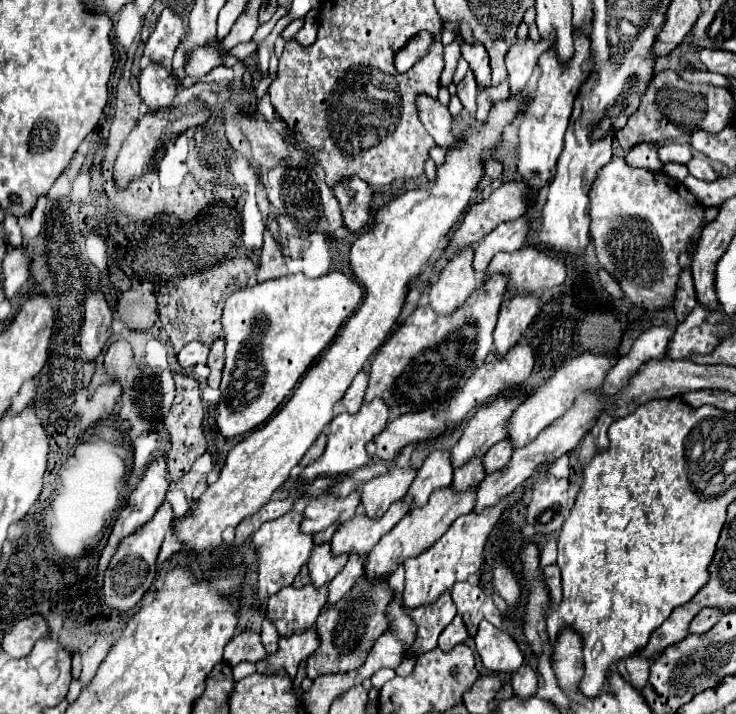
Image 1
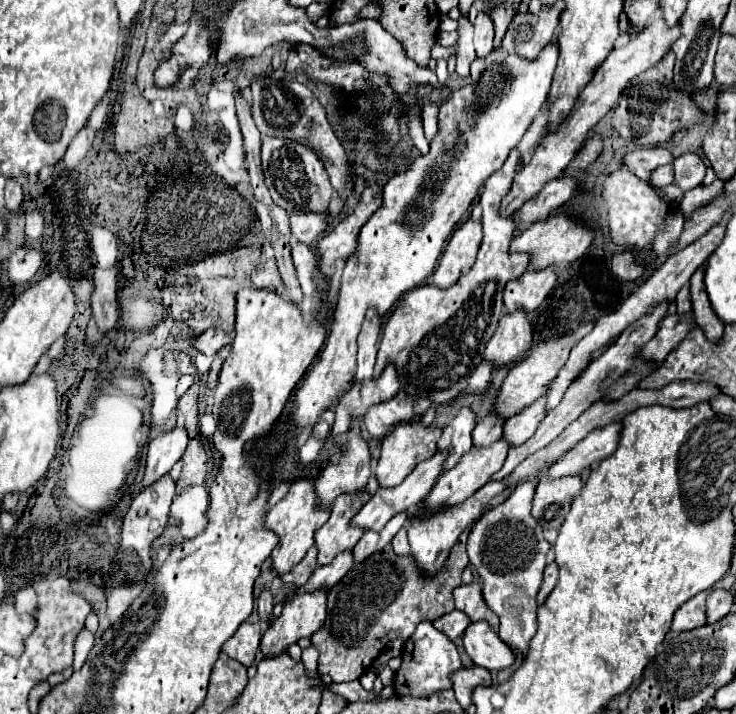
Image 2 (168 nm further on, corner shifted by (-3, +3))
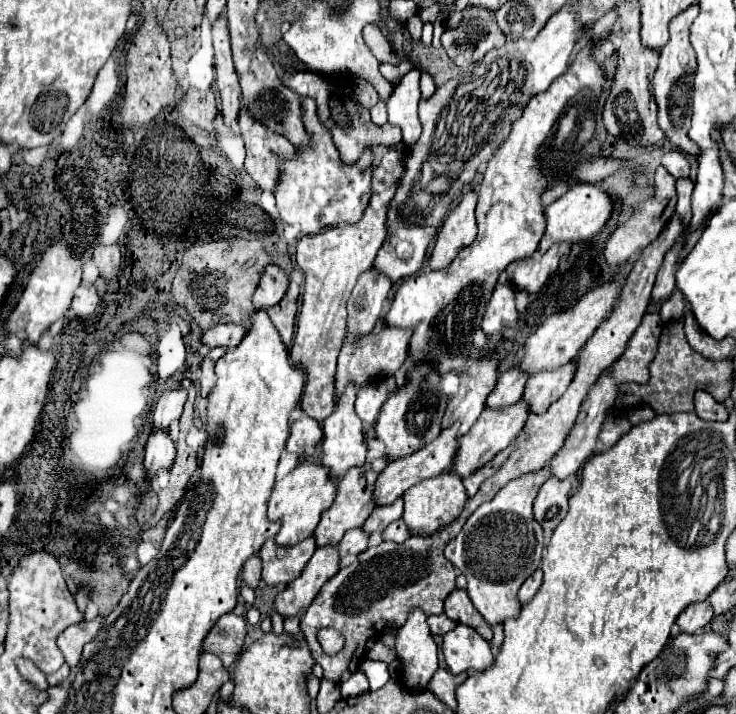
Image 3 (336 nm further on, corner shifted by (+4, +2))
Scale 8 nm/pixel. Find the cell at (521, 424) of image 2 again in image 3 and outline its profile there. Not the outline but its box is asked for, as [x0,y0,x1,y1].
[524,359,576,413]

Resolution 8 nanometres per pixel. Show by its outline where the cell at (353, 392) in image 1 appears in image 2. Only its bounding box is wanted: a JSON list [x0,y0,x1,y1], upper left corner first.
[355,310,381,380]

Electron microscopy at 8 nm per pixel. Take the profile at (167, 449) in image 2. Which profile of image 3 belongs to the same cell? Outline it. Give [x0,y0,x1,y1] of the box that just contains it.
[154,389,186,429]

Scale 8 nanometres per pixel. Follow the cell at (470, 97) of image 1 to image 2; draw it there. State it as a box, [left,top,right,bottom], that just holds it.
[457,18,475,80]

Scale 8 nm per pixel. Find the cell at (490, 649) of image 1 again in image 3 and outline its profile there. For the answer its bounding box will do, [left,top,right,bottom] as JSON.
[442,623,494,675]

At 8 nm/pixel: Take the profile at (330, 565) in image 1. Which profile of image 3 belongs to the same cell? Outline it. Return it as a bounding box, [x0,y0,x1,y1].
[314,463,378,547]

